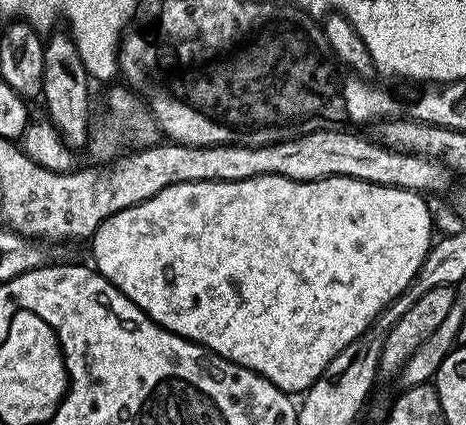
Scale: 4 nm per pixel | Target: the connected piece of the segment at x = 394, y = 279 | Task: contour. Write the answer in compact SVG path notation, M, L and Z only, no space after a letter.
M262 175L232 183L182 183L169 185L161 189L161 193L141 201L135 207L121 209L110 215L91 236L89 246L95 258L95 270L166 331L200 343L230 363L248 367L285 392L303 393L323 376L333 357L337 357L345 345L364 335L376 317L417 277L417 269L421 269L421 261L425 261L433 242L433 211L427 208L423 199L426 198L418 191L382 187L349 177L314 179L302 183L280 175Z

